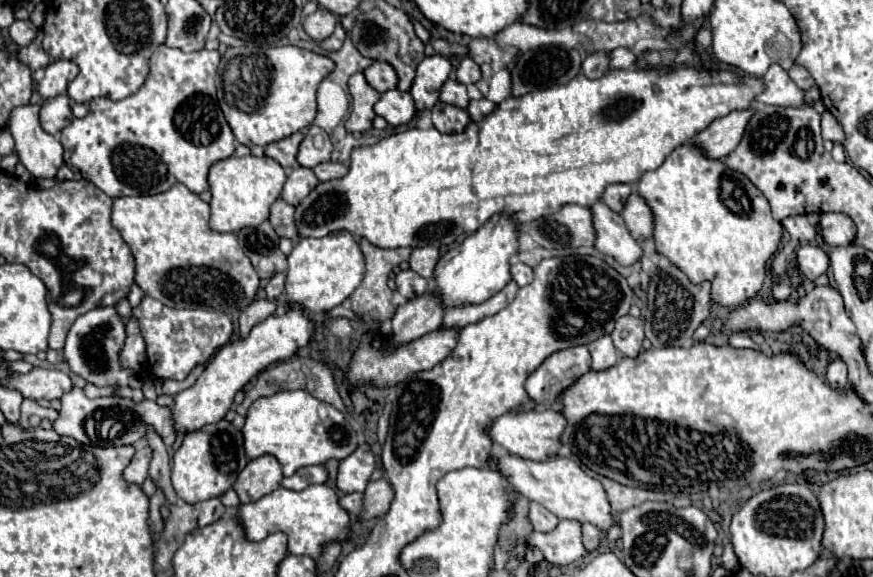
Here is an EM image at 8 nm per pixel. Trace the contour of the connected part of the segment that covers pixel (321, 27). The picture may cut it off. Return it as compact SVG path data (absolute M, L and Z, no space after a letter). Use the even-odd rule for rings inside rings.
M317 8L313 14L309 14L309 16L303 20L303 30L305 30L315 42L329 38L329 36L333 34L335 26L337 26L337 18L335 18L329 10L325 10L325 8Z

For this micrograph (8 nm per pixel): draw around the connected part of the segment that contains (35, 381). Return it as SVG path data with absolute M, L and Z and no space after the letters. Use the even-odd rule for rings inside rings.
M33 368L29 374L13 374L9 380L3 380L1 386L19 390L25 398L31 400L53 400L61 398L65 392L73 390L73 382L69 374L57 368Z

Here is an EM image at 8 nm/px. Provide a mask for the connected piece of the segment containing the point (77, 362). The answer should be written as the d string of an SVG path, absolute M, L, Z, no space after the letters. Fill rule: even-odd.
M113 306L95 308L95 310L81 314L73 322L73 326L67 334L63 354L75 374L79 374L81 378L85 378L87 382L91 382L99 388L103 388L103 386L135 386L137 384L135 372L125 370L119 364L119 350L123 346L123 340L125 340L125 324L117 316L115 308Z

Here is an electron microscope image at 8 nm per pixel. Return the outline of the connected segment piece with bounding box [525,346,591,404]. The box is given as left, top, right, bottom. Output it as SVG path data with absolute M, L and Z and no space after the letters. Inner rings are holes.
M573 346L559 352L553 352L543 364L529 374L525 382L527 394L537 402L543 404L547 400L557 400L559 394L573 384L581 374L589 372L589 350L587 346Z

